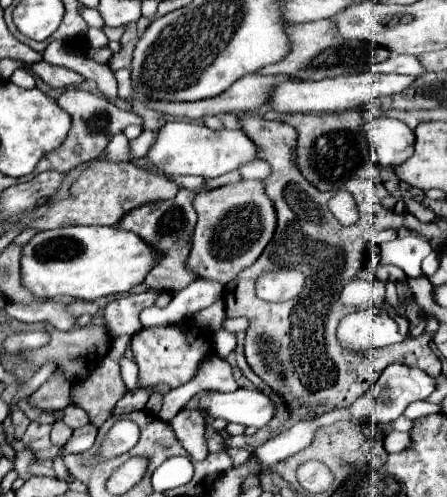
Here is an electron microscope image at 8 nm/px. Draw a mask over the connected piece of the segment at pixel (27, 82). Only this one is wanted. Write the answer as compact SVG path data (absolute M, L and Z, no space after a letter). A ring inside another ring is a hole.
M16 70L10 76L10 82L20 86L20 88L34 88L34 76L28 70Z

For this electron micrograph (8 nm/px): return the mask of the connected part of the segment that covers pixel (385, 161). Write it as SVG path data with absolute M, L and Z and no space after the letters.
M376 118L370 120L364 126L364 132L368 134L368 140L372 142L380 166L392 170L392 166L400 166L410 158L412 154L412 144L414 144L414 130L408 128L400 120L390 120L390 118Z

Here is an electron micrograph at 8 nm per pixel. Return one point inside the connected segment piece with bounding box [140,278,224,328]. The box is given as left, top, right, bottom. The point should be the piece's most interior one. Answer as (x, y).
(201, 293)

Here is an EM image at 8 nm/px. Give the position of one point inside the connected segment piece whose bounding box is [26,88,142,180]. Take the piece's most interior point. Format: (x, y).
(95, 120)

